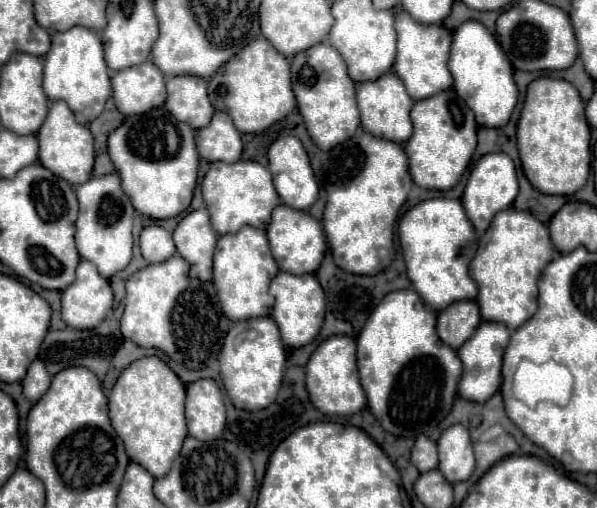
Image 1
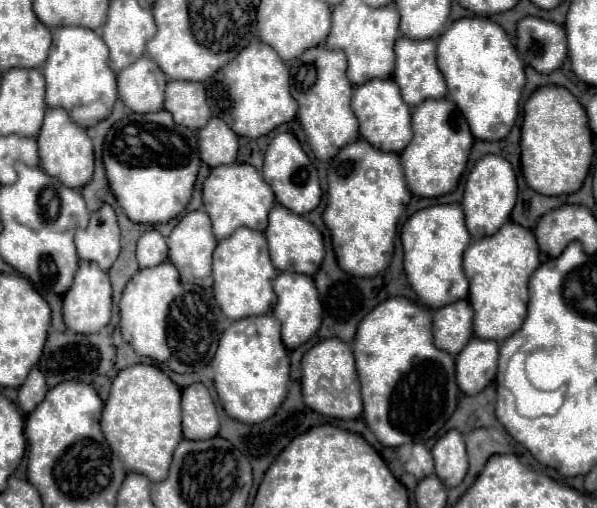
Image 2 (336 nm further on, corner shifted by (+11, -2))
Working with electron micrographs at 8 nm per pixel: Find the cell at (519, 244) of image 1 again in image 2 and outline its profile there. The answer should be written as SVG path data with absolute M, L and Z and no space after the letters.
M506 222L494 236L472 242L464 252L464 272L470 282L470 304L474 308L474 336L504 342L514 334L526 316L528 280L540 266L540 250L534 234L516 224Z

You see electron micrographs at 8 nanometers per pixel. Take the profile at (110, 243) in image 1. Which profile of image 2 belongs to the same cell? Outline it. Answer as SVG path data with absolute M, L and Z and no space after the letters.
M104 204L90 216L86 230L76 232L76 250L82 260L92 260L108 270L120 254L120 228L112 206Z

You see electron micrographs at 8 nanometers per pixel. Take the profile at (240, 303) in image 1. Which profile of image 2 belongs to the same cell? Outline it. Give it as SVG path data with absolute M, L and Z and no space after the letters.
M238 228L230 238L218 242L214 252L214 296L224 314L230 320L240 320L248 316L260 316L272 312L276 304L276 294L272 290L272 282L278 274L274 264L270 262L266 236L258 230Z

